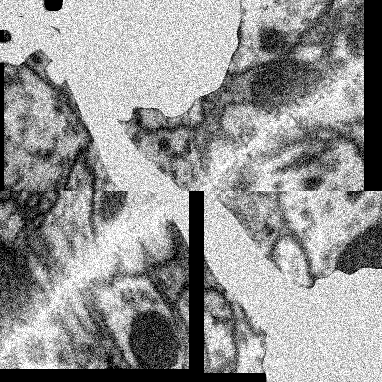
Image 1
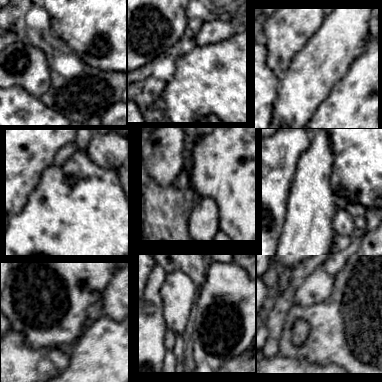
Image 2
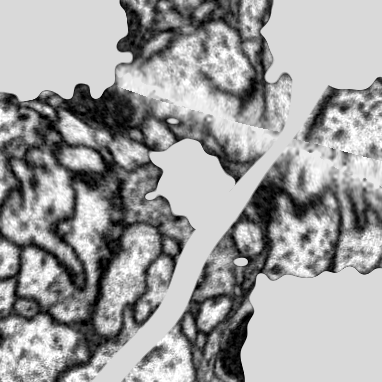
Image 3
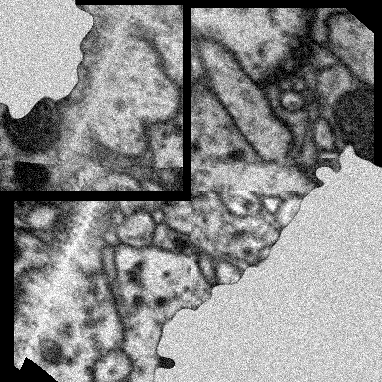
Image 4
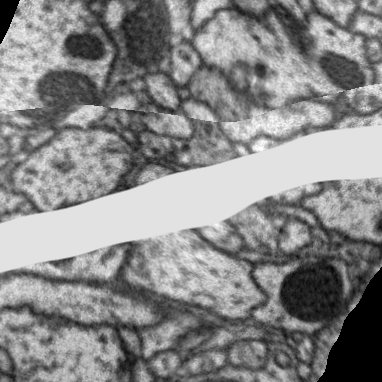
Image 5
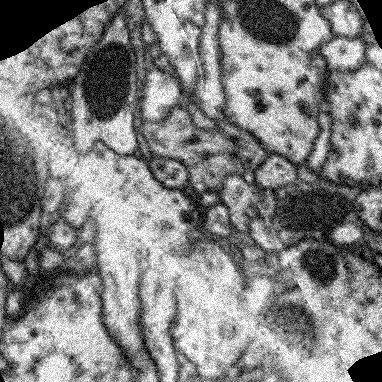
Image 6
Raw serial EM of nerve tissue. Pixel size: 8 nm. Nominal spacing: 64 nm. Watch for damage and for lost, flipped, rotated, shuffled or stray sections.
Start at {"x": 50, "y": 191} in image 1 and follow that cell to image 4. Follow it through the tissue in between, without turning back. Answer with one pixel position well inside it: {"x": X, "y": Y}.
{"x": 292, "y": 100}

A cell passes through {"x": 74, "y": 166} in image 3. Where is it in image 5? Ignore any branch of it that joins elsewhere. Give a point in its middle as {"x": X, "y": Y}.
{"x": 204, "y": 9}

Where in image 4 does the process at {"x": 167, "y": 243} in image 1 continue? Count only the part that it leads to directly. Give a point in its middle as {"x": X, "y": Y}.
{"x": 238, "y": 196}

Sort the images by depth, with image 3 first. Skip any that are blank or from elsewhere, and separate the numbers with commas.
3, 5, 6, 4, 2, 1

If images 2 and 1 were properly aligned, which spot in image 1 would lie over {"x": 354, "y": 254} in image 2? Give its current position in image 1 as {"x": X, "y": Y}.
{"x": 25, "y": 241}

